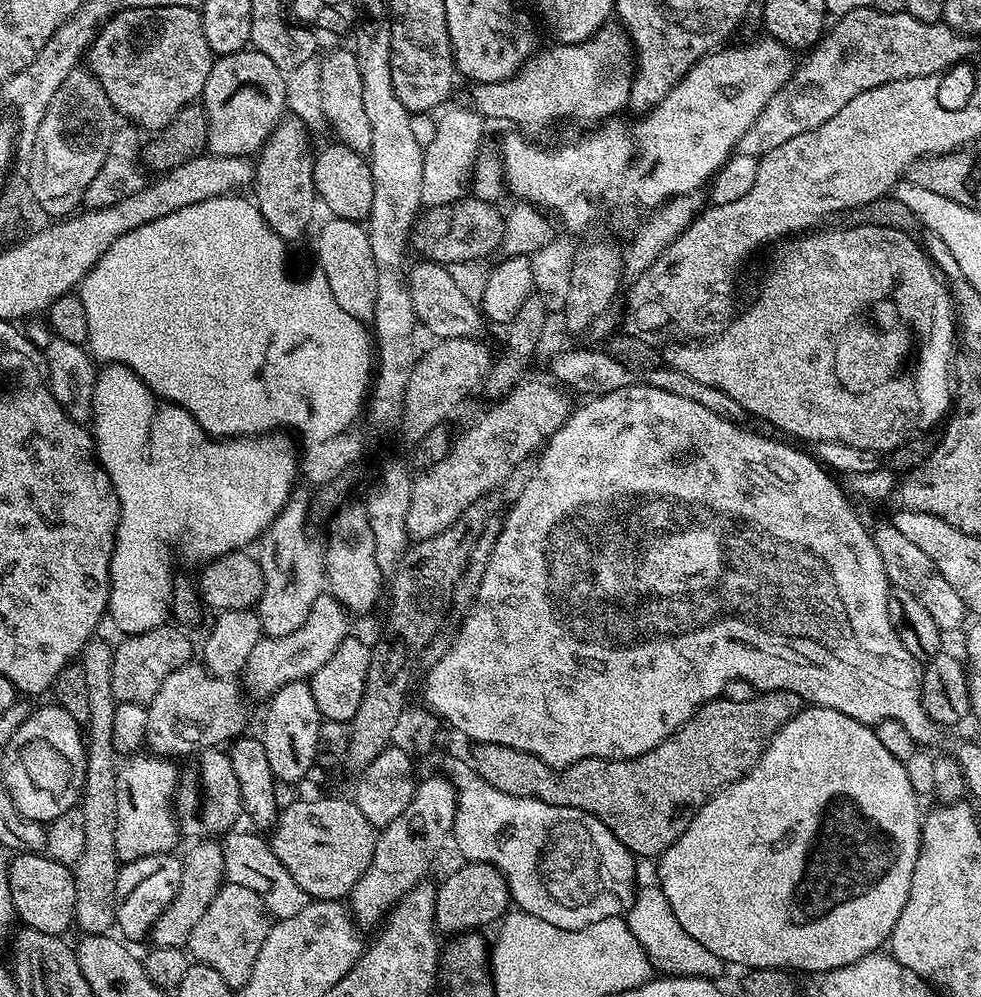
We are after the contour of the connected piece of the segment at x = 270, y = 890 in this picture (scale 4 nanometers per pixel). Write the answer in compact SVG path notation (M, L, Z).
M233 830L227 833L220 844L225 881L229 884L246 886L246 890L254 890L254 894L262 898L269 917L276 920L294 918L294 914L298 914L309 904L310 898L302 890L302 886L298 886L298 882L290 878L290 870L286 870L286 866L278 862L278 858L272 852L271 843L265 837L263 840L262 837L255 836L260 835L255 831L252 831L253 833L240 831Z

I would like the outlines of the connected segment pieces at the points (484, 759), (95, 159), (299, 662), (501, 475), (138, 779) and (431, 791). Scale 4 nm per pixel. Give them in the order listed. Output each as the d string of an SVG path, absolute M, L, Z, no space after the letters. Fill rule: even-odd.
M765 692L757 695L756 699L750 702L730 702L723 698L709 700L708 703L703 704L701 708L697 708L696 713L682 725L682 727L674 733L670 738L666 738L654 750L650 750L641 756L635 756L629 760L603 760L602 758L586 758L579 760L577 764L570 764L566 768L555 769L542 762L534 754L523 752L522 750L514 750L510 746L502 746L501 744L476 744L473 747L472 756L470 755L470 763L475 768L476 773L486 782L490 782L490 786L494 786L494 790L502 790L502 794L514 794L515 796L529 796L535 800L542 802L550 802L554 806L570 806L582 810L586 814L594 814L598 818L598 822L602 822L614 834L614 838L618 838L618 842L622 842L622 846L626 846L632 851L632 855L637 858L643 856L659 857L667 848L669 848L686 829L690 826L692 819L698 814L698 810L706 803L711 796L728 788L734 782L738 782L744 775L746 775L755 764L760 761L760 756L763 754L768 743L772 740L772 735L776 733L781 726L787 722L791 716L795 716L797 712L805 707L806 701L793 692Z
M87 67L75 68L66 82L58 86L58 94L54 94L54 102L50 102L50 110L46 110L34 142L30 196L40 203L42 211L49 212L52 218L64 218L81 207L86 186L94 182L94 174L106 162L116 123L117 114L98 78Z
M321 594L310 610L310 618L306 618L306 622L301 628L294 630L294 634L261 638L254 650L250 650L250 658L246 658L246 666L242 673L243 691L251 699L253 696L254 699L264 702L282 686L294 680L307 681L330 659L330 654L338 650L340 643L348 639L348 619L348 609L339 604L335 596Z
M547 379L527 380L493 403L496 405L473 428L466 429L461 436L459 433L442 462L423 469L413 479L412 505L408 511L408 534L413 541L442 534L442 530L454 523L466 506L481 503L485 499L483 496L506 483L512 471L519 464L526 463L528 456L535 457L568 421L574 408L573 397L561 385Z
M137 754L125 759L116 774L118 810L114 850L121 862L146 858L163 852L171 853L178 837L174 797L178 787L178 768L171 759L155 754Z
M447 775L428 776L425 780L423 777L417 783L414 798L410 798L410 806L406 806L394 822L379 829L374 858L350 893L350 912L361 929L375 929L392 907L427 877L424 875L428 867L435 862L436 855L443 850L444 843L449 843L452 835L456 821L456 793L457 788Z

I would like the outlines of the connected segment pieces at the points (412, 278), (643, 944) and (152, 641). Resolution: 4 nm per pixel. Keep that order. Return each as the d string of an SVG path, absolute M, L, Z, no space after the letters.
M420 260L407 273L408 290L412 295L412 305L416 311L417 321L429 332L436 336L437 341L450 338L476 338L481 335L482 313L470 297L464 293L464 288L451 276L445 265L432 261Z
M644 885L637 891L634 903L626 913L629 931L634 934L637 945L653 965L664 974L688 977L702 977L705 980L717 981L726 971L724 960L706 949L702 943L695 941L686 933L682 924L674 915L659 885Z
M165 622L145 632L125 635L124 641L113 647L114 667L110 669L110 686L117 702L148 705L154 694L158 694L162 682L193 659L192 644L187 634L180 628L171 628L170 624Z

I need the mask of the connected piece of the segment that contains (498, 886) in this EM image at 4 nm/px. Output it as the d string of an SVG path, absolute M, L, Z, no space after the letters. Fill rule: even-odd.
M464 862L461 865L444 881L439 881L436 890L436 932L440 934L459 934L483 929L483 924L495 925L512 904L512 895L502 870L486 862Z

